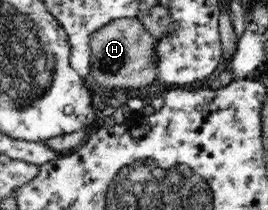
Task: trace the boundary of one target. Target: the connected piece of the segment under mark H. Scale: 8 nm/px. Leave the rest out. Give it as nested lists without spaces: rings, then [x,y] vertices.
[[[121,17],[109,21],[89,35],[89,83],[108,89],[140,89],[156,83],[157,59],[154,59],[154,36],[137,18]]]

